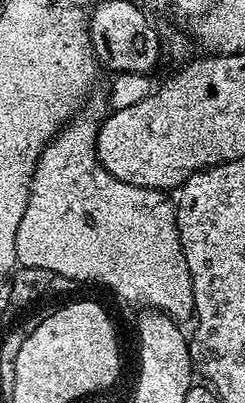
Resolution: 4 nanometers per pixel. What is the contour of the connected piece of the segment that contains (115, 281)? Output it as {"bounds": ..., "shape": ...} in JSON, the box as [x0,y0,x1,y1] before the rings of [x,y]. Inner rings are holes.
{"bounds":[16,98,196,320],"shape":[[[94,98],[60,127],[60,131],[50,139],[41,152],[40,159],[36,162],[36,171],[30,183],[26,212],[22,212],[22,224],[18,224],[16,261],[21,267],[29,266],[30,268],[48,269],[54,276],[60,277],[61,274],[62,277],[73,278],[76,282],[97,282],[100,286],[109,286],[118,297],[125,298],[128,302],[137,302],[138,305],[144,306],[140,308],[147,308],[152,312],[169,314],[171,318],[177,320],[191,319],[196,308],[194,304],[194,288],[190,280],[190,268],[186,264],[186,256],[182,252],[182,244],[178,236],[176,208],[173,199],[163,190],[151,190],[150,188],[142,188],[138,184],[126,184],[122,180],[110,176],[110,172],[106,172],[106,168],[102,168],[102,164],[96,155],[96,137],[100,131],[101,115],[105,113],[105,110],[103,100]]]}

